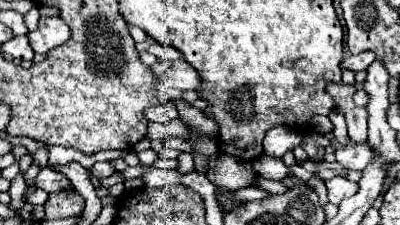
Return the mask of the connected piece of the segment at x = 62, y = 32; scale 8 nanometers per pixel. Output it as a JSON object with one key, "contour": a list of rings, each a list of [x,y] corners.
{"contour":[[[40,18],[38,30],[36,32],[28,32],[32,50],[36,54],[48,54],[52,48],[62,46],[70,40],[70,30],[68,26],[58,18]]]}

